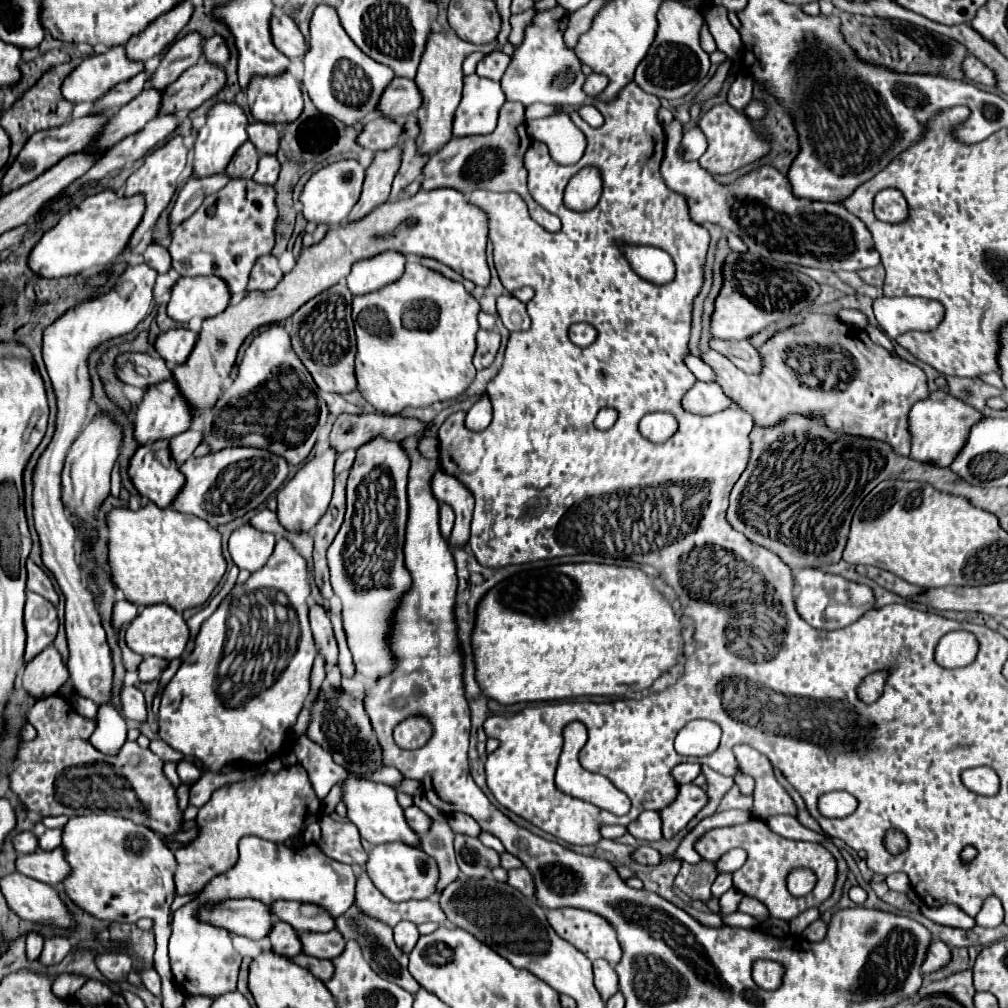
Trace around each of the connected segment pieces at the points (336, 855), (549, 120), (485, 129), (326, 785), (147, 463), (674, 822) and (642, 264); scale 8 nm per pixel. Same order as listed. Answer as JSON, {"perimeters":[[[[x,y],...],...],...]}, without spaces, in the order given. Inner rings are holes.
{"perimeters":[[[[330,817],[330,821],[328,819],[320,821],[320,827],[322,827],[322,839],[318,845],[328,857],[362,869],[366,867],[368,853],[360,845],[360,833],[354,823],[342,823]]],[[[567,113],[531,120],[527,122],[527,132],[533,140],[546,143],[552,159],[554,159],[556,163],[560,163],[560,165],[572,165],[572,163],[580,161],[580,157],[582,157],[582,153],[584,153],[584,149],[586,149],[586,137],[584,137],[582,131],[568,119]]],[[[476,73],[464,77],[464,95],[454,115],[452,135],[468,137],[492,133],[504,101],[500,83],[478,77]]],[[[304,735],[298,737],[294,745],[294,753],[298,757],[298,763],[308,771],[310,783],[320,799],[324,799],[336,783],[348,777],[346,767],[334,763],[328,751],[318,747],[318,743],[308,741]]],[[[168,441],[138,447],[128,475],[140,495],[148,497],[160,509],[170,507],[184,487],[184,475],[170,455]]],[[[694,783],[680,785],[676,799],[668,807],[658,811],[662,819],[664,839],[672,839],[680,829],[684,829],[704,805],[706,805],[706,793],[698,785]]],[[[640,245],[640,247],[636,247],[636,251],[634,251],[634,247],[624,247],[624,253],[626,253],[632,269],[640,277],[644,277],[656,285],[664,285],[674,279],[674,261],[666,251]],[[634,255],[636,255],[636,261],[632,261]]]]}

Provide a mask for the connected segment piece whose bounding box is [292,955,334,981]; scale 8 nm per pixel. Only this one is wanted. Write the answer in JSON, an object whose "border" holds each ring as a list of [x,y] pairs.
{"border":[[[296,955],[296,957],[292,957],[292,961],[298,963],[300,967],[310,969],[322,981],[332,979],[332,975],[334,975],[334,963],[328,959],[314,959],[310,955]]]}

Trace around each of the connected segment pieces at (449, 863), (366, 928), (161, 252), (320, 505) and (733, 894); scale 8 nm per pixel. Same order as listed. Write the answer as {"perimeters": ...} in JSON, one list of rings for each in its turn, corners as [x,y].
{"perimeters":[[[[424,793],[414,795],[414,805],[418,805],[426,815],[432,819],[432,827],[428,829],[428,835],[420,837],[420,845],[428,855],[432,855],[438,861],[440,867],[440,881],[438,881],[438,893],[452,883],[458,877],[458,865],[454,859],[454,831],[448,825],[448,817],[438,811],[430,801],[426,799]]],[[[352,905],[344,915],[340,915],[340,917],[336,919],[336,929],[344,935],[346,941],[348,941],[348,939],[356,939],[356,941],[362,945],[364,959],[372,965],[372,969],[374,969],[380,977],[384,977],[384,979],[400,985],[402,989],[410,991],[412,995],[418,993],[420,985],[418,985],[416,979],[412,979],[412,975],[408,973],[408,955],[404,955],[404,953],[396,947],[396,943],[394,943],[394,939],[392,939],[392,929],[390,929],[388,925],[384,925],[384,923],[380,923],[380,921],[368,917],[368,915],[362,915],[362,913]]],[[[148,245],[144,251],[144,263],[150,265],[152,269],[156,269],[158,273],[168,273],[170,271],[170,255],[164,247],[158,245]]],[[[328,449],[324,455],[318,455],[314,459],[310,459],[308,463],[304,463],[304,467],[294,475],[294,479],[290,479],[286,485],[282,485],[282,489],[276,495],[278,501],[278,521],[286,531],[312,531],[312,527],[320,521],[320,517],[324,515],[324,511],[330,505],[330,497],[332,497],[332,487],[334,487],[334,461],[336,461],[336,451]]],[[[730,889],[726,895],[722,895],[720,897],[720,915],[730,915],[730,913],[734,913],[736,909],[738,909],[738,903],[740,903],[740,899],[742,899],[744,895],[740,893],[740,891],[736,891],[736,889]]]]}

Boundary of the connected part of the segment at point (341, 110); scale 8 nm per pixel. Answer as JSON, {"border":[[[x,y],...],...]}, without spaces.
{"border":[[[318,5],[310,21],[310,51],[304,57],[304,87],[322,115],[330,115],[348,127],[364,121],[374,113],[384,87],[394,79],[394,71],[364,55],[342,29],[336,9]]]}

